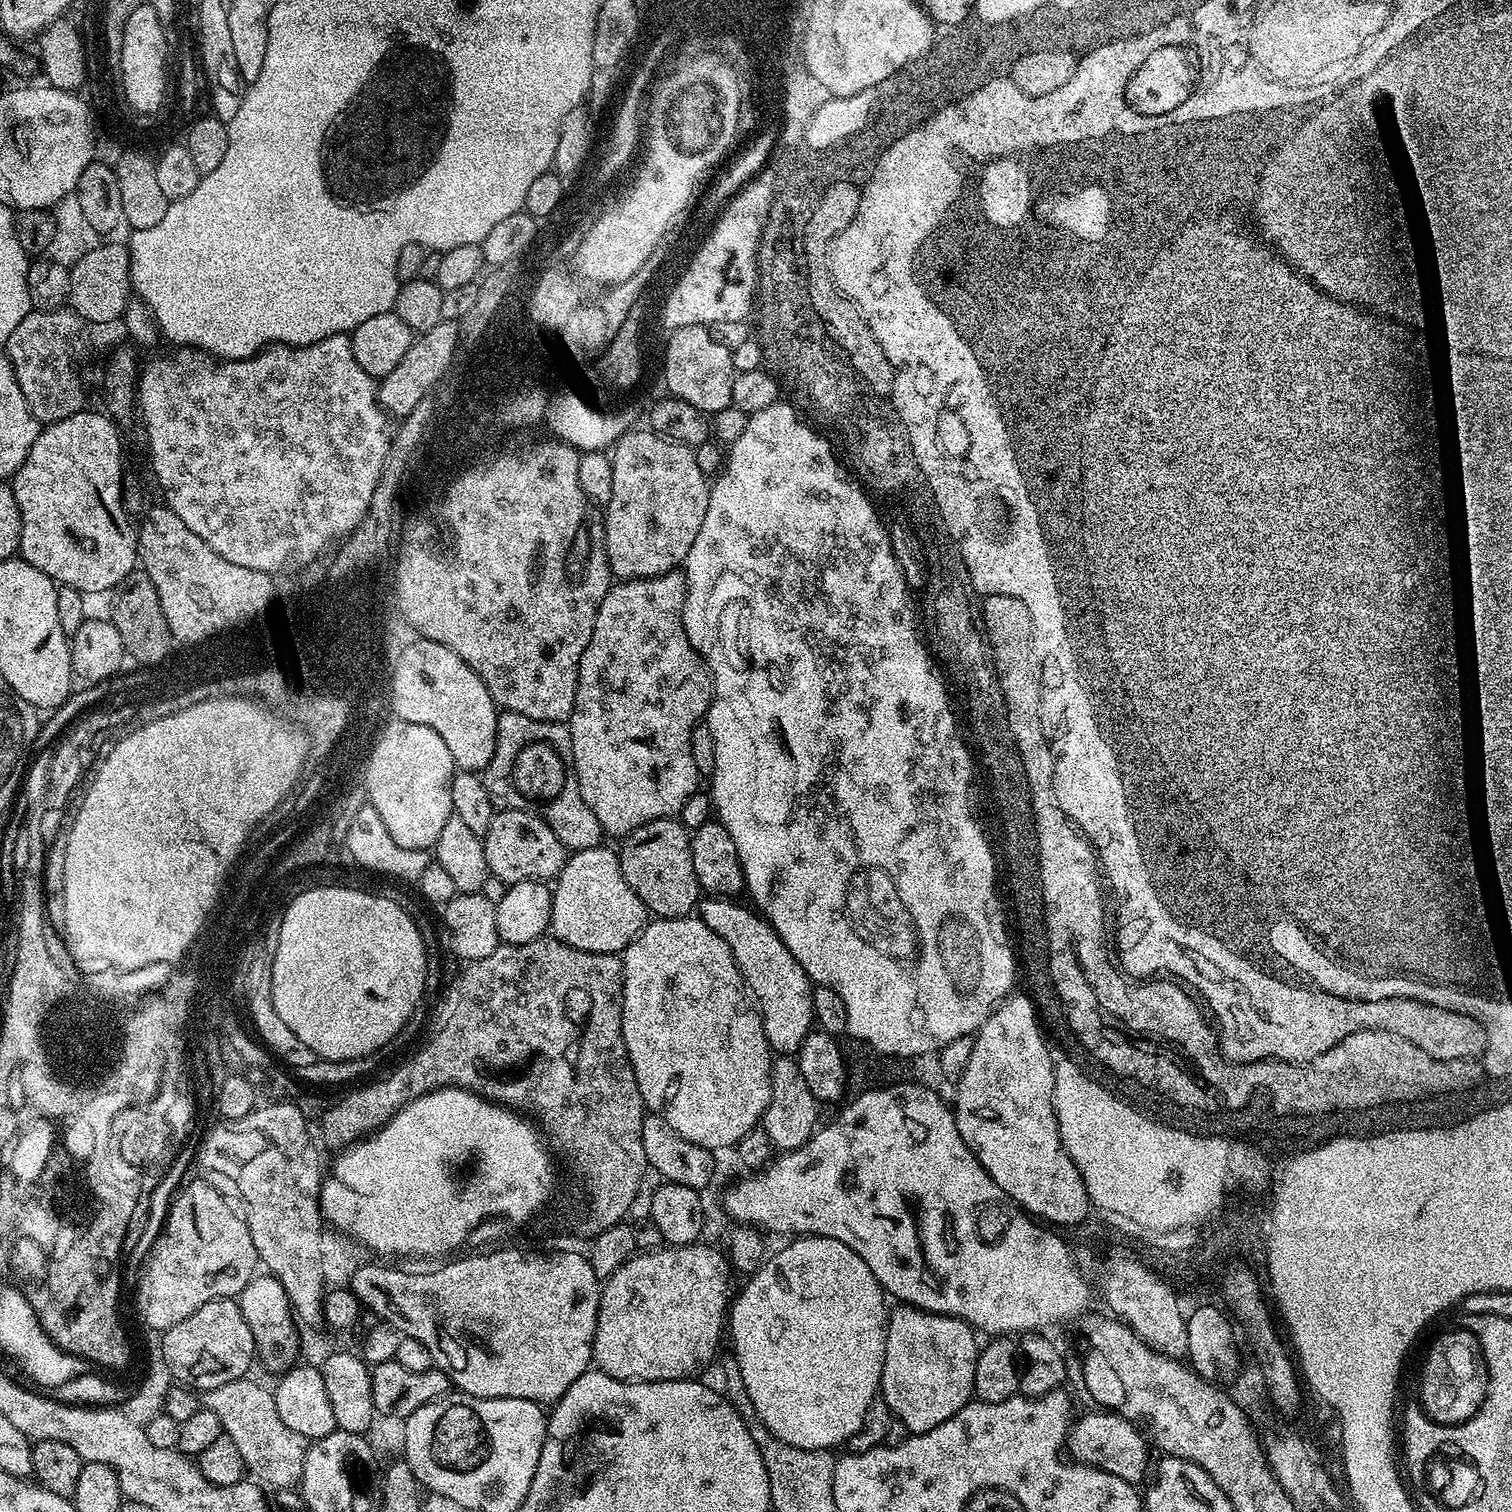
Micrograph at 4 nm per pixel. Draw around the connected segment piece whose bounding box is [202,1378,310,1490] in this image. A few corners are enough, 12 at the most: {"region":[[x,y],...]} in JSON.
{"region":[[252,1378],[207,1389],[247,1471],[299,1485],[310,1442]]}

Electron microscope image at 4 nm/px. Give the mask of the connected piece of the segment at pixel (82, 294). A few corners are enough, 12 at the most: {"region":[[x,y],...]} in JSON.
{"region":[[123,243],[71,267],[67,303],[92,326],[121,319],[132,275]]}

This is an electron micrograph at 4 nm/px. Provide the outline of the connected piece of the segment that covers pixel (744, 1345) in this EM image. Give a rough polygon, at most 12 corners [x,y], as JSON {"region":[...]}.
{"region":[[800,1236],[730,1304],[779,1440],[864,1425],[890,1304],[842,1242]]}

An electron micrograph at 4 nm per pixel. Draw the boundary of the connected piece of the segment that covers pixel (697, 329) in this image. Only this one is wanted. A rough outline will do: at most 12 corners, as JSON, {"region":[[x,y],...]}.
{"region":[[703,324],[669,333],[664,384],[713,414],[732,406],[732,351]]}

